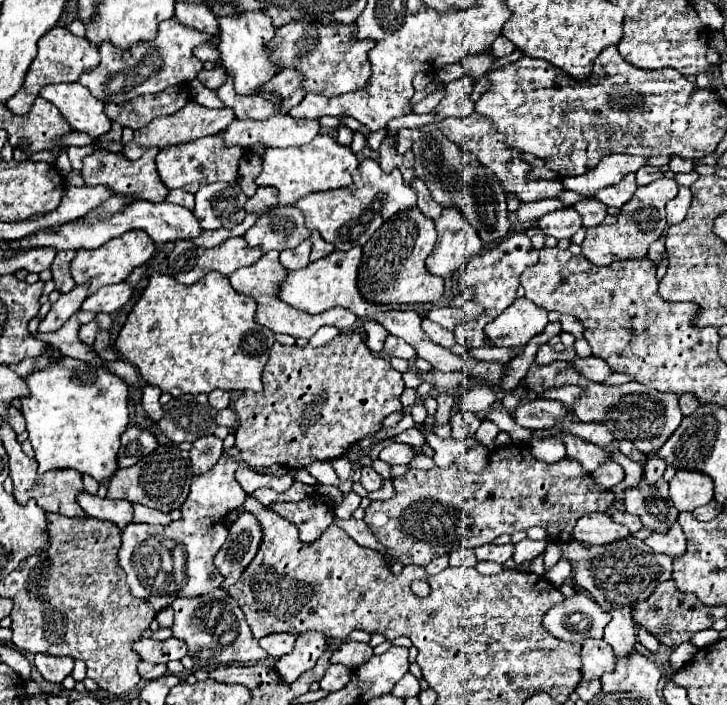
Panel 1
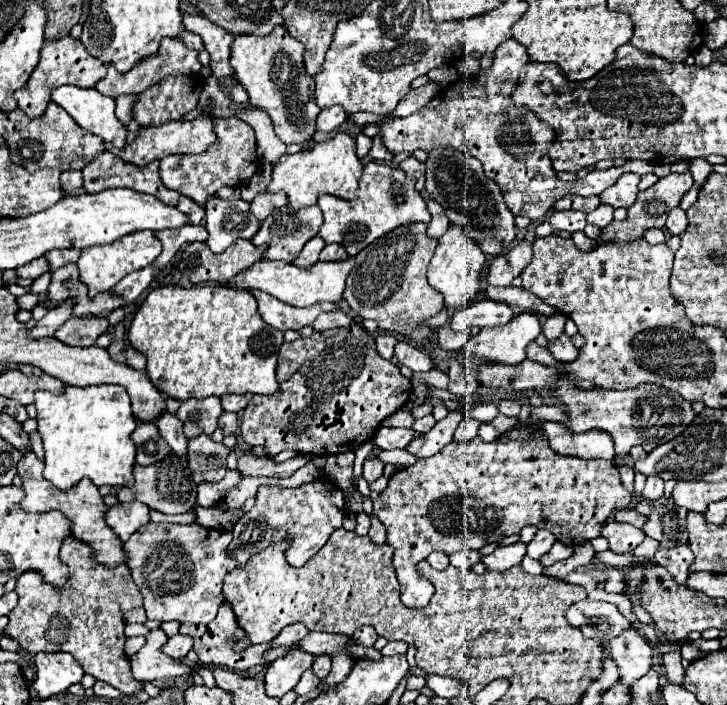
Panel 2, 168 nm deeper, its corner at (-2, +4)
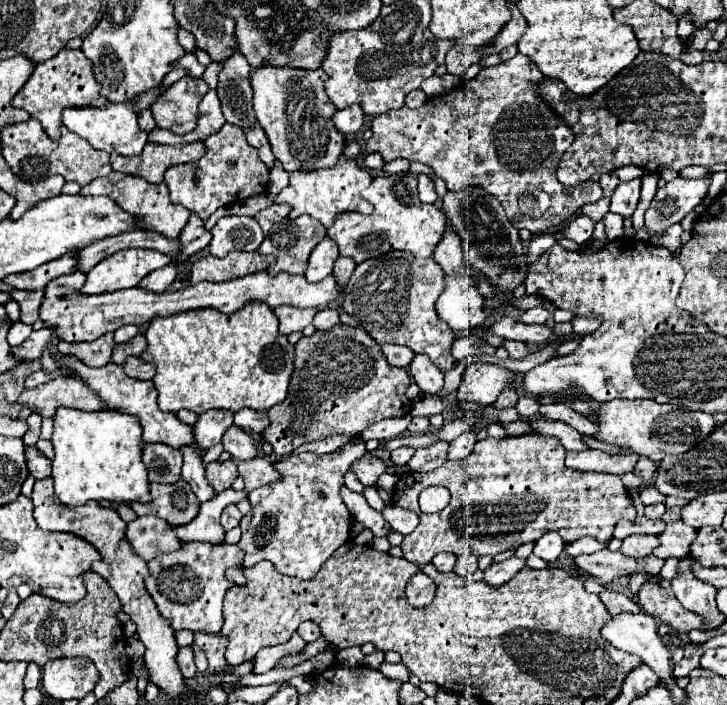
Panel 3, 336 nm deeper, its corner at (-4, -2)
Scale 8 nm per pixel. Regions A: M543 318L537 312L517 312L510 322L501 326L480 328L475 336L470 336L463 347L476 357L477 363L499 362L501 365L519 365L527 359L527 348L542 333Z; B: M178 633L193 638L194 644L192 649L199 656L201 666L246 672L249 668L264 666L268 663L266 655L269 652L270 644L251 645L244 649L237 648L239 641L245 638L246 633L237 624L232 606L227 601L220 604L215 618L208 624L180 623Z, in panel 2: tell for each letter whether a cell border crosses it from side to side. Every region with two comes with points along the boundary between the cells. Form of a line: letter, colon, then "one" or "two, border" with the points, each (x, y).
A: one
B: one

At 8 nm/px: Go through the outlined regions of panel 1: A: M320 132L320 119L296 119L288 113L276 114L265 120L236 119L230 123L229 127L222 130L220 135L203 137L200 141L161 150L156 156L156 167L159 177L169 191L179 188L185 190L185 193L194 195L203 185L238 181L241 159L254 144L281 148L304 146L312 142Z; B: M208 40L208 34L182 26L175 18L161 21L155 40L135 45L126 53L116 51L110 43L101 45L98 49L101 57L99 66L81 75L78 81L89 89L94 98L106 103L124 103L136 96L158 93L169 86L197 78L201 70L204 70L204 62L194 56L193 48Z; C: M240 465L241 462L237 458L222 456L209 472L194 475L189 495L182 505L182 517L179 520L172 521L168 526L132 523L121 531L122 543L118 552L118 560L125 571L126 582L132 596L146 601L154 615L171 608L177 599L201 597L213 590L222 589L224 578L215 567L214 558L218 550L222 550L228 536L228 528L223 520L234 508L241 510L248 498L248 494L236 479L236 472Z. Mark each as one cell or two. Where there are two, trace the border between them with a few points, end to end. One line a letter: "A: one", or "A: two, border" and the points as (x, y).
A: two, border (221, 134), (227, 144), (235, 143), (241, 145), (246, 150)
B: one
C: one

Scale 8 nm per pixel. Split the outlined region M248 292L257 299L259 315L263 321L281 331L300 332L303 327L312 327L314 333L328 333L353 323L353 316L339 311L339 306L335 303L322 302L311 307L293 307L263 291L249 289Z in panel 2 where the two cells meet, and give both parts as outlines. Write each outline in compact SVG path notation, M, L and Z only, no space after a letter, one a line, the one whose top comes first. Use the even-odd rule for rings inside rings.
M249 289L248 292L257 299L259 315L263 321L281 331L300 332L303 327L312 327L320 314L340 310L337 304L328 302L313 304L311 307L293 307L263 291Z
M342 311L324 312L312 324L314 333L328 333L339 328L345 328L353 323L353 316Z

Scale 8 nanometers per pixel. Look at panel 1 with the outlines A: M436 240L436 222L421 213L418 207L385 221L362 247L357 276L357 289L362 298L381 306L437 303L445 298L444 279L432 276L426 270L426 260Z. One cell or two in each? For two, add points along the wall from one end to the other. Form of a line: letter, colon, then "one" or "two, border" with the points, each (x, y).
A: one

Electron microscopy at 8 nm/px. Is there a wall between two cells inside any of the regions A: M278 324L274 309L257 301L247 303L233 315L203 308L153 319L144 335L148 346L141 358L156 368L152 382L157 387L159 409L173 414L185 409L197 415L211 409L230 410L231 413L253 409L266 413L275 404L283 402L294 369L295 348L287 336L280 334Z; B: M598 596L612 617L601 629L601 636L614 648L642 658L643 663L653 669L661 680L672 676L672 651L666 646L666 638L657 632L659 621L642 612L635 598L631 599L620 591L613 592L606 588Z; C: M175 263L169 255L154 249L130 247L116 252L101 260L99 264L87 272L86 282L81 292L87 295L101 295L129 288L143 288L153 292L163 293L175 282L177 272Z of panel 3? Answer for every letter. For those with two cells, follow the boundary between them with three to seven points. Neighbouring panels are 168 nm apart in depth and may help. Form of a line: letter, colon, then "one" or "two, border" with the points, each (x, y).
A: one
B: two, border (640, 611), (636, 613), (622, 612), (612, 617)
C: two, border (172, 263), (167, 263), (151, 271), (138, 286)

